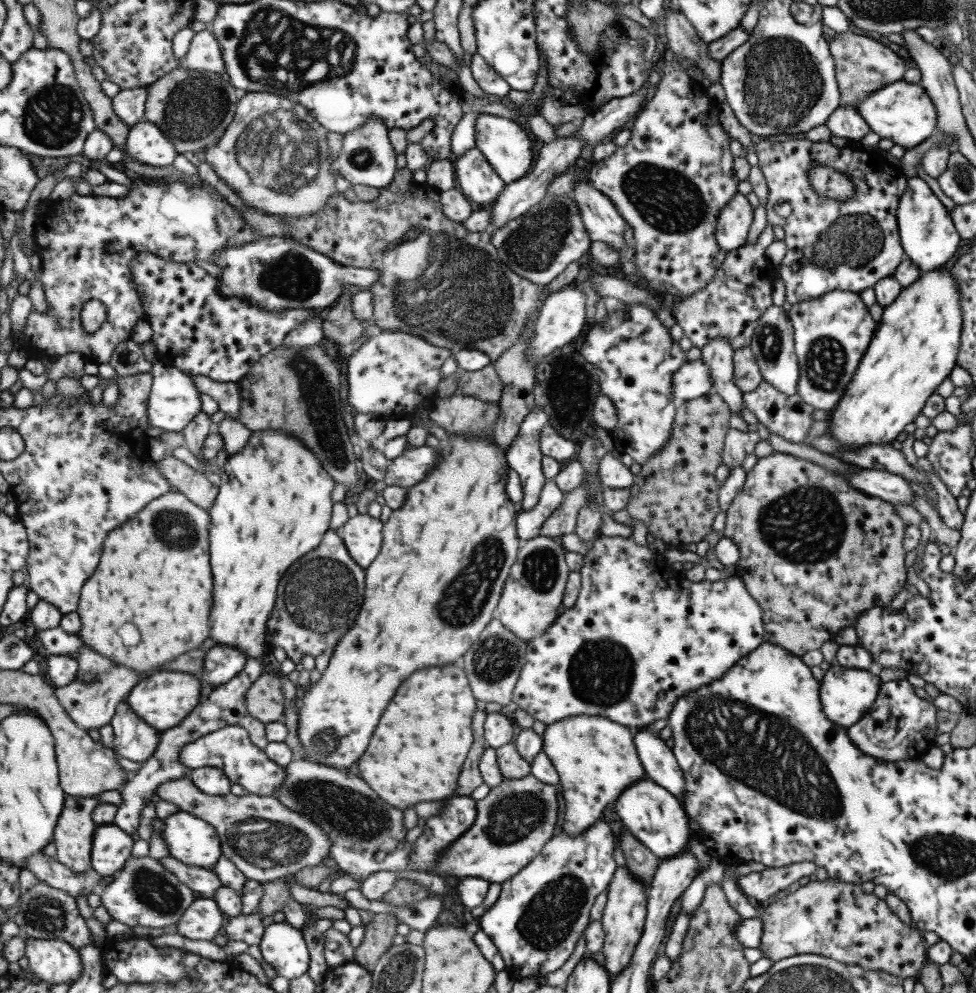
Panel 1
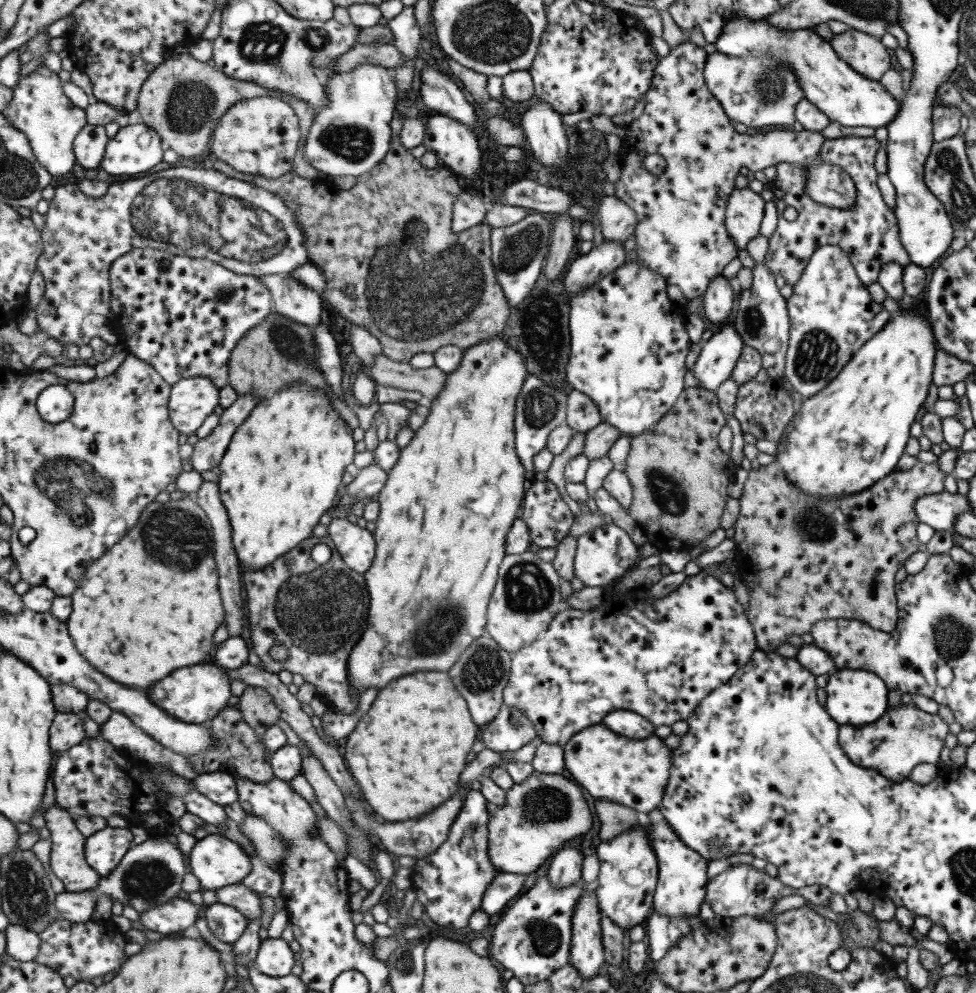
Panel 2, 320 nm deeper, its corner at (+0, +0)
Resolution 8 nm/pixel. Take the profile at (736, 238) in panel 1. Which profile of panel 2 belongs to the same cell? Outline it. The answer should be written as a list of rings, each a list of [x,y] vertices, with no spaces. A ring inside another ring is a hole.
[[[735,187],[729,193],[725,202],[724,226],[737,250],[745,250],[747,243],[759,234],[763,212],[764,203],[759,193],[748,187]]]

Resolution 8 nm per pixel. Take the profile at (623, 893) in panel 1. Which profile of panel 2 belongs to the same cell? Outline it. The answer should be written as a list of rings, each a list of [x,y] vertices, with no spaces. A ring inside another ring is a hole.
[[[633,826],[631,830],[600,842],[594,855],[599,861],[598,875],[593,885],[599,909],[625,932],[636,924],[643,926],[644,920],[652,913],[652,896],[658,873],[655,853],[645,826]]]

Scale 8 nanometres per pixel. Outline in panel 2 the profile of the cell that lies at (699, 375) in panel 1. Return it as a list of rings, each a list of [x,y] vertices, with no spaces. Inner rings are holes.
[[[731,317],[709,340],[701,343],[702,351],[689,371],[704,389],[713,391],[730,378],[743,346]]]

